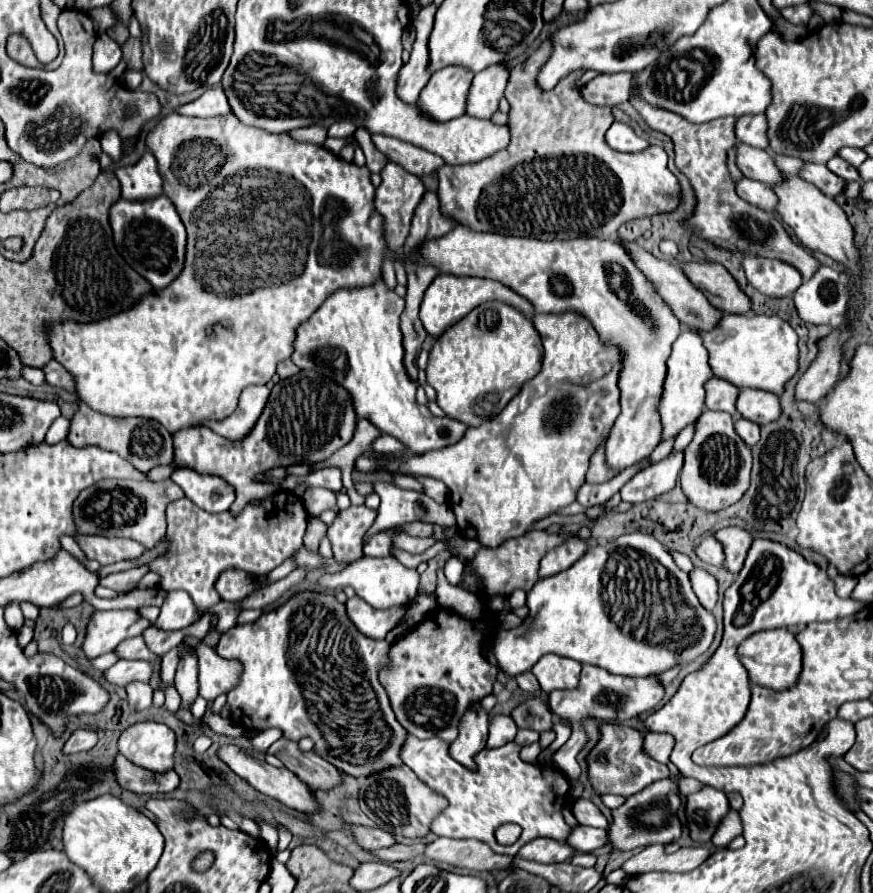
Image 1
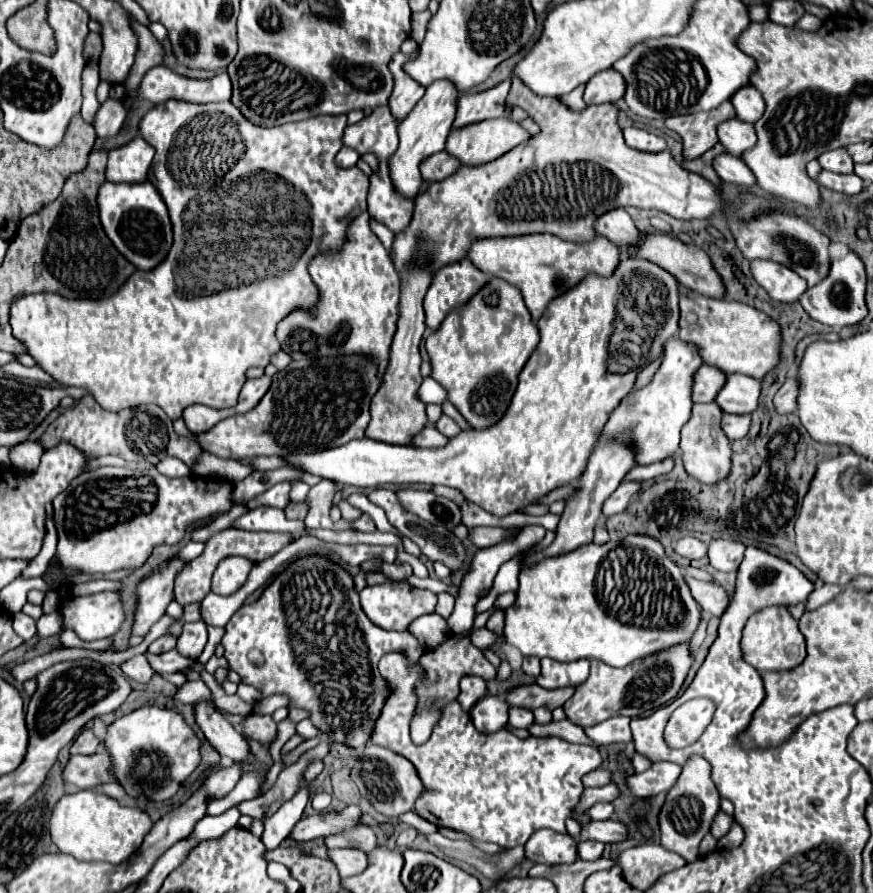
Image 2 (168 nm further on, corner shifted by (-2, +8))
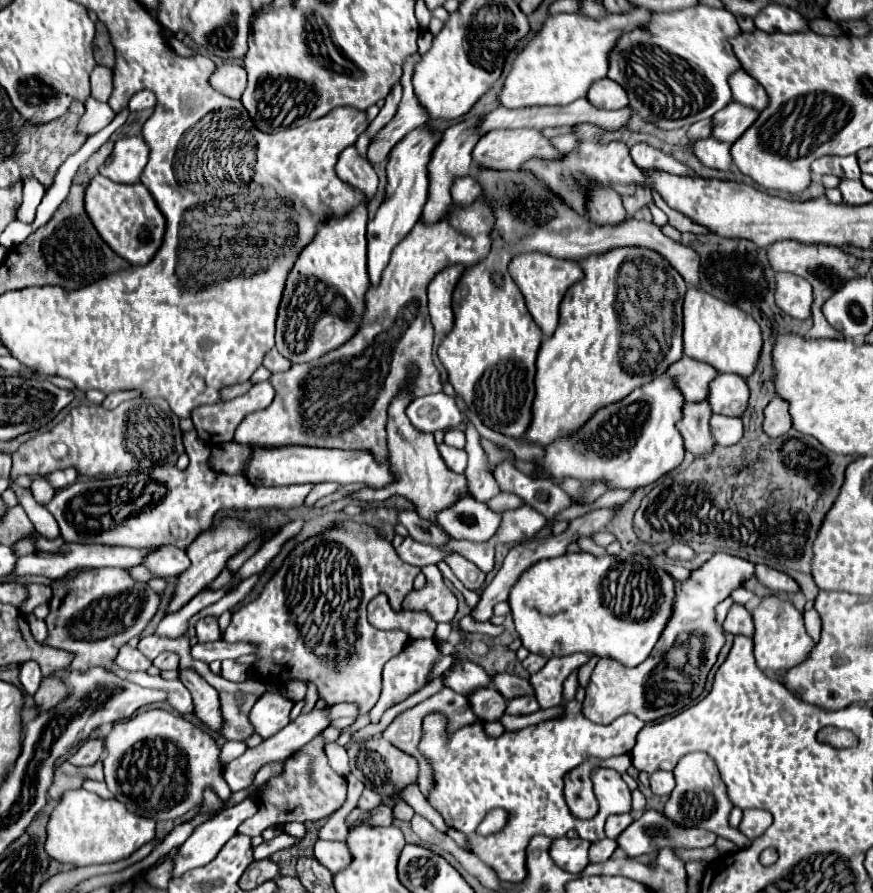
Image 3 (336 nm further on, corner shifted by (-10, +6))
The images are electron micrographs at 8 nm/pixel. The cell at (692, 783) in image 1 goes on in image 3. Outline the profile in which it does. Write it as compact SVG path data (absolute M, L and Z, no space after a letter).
M656 771L650 775L650 789L654 795L670 795L674 785L676 783L672 771Z

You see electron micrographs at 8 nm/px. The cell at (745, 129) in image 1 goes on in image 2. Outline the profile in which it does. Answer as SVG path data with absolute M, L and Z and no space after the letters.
M752 85L742 87L742 91L736 91L730 97L730 103L734 105L738 119L742 119L746 123L756 123L764 113L764 99L762 99L760 91Z

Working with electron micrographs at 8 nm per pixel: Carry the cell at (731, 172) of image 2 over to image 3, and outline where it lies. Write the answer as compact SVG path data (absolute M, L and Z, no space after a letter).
M714 137L710 139L702 139L702 141L696 141L692 145L696 157L706 165L706 167L712 167L712 169L718 169L718 171L730 171L732 169L732 155L730 155L730 145L722 145L720 141L716 141Z

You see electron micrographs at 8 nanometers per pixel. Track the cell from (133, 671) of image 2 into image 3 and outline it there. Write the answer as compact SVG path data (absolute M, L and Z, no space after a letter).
M122 645L120 653L116 657L116 665L120 669L126 669L126 671L148 671L148 667L152 665L152 661L146 659L138 649Z

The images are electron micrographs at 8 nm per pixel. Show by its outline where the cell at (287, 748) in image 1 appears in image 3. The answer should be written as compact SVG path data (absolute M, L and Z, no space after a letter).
M220 693L222 713L226 715L226 739L246 741L254 727L250 723L250 709L258 697L256 695L228 695Z

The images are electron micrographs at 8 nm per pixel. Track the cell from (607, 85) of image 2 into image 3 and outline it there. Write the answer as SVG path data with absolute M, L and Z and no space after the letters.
M608 77L602 81L596 81L590 87L590 93L586 95L586 99L598 109L622 109L628 105L628 95L624 87L618 85L616 81L610 81Z

